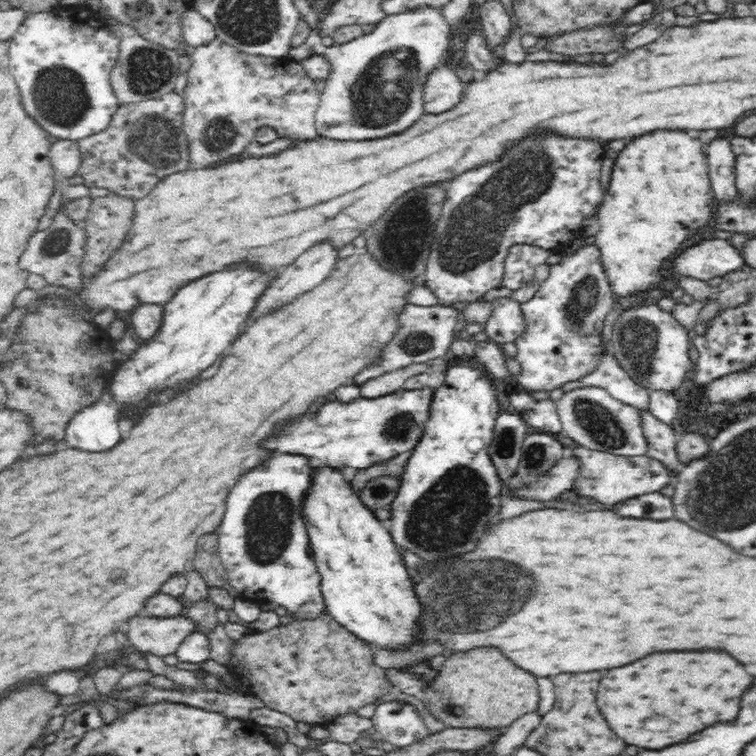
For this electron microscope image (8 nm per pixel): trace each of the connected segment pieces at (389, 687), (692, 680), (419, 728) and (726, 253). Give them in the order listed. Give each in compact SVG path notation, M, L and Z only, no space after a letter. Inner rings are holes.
M326 612L317 616L298 618L288 624L279 624L264 632L250 631L235 641L234 656L226 667L239 689L262 701L264 706L288 714L296 722L324 724L328 722L330 716L336 718L356 713L362 706L374 704L378 698L386 694L404 696L404 692L391 683L388 670L377 663L375 654L368 645L342 628ZM360 688L362 688L362 706L346 706L352 704L350 700L354 700L354 692L358 692L360 696Z
M724 652L650 654L634 664L608 670L598 686L596 706L626 744L660 750L686 740L714 722L734 720L740 708L740 694L750 682L752 676L746 668Z
M390 700L376 705L371 717L374 733L396 749L420 742L431 735L424 718L407 701Z
M713 238L686 250L680 258L674 260L673 270L678 276L690 276L707 282L748 265L743 249L732 246L728 239Z

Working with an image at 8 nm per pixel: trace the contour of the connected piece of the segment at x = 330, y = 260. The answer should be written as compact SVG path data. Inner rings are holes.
M330 240L312 246L306 254L302 254L294 264L286 266L280 276L273 280L273 285L266 289L265 296L257 304L257 309L253 312L254 318L270 312L272 308L284 302L290 302L294 296L320 284L332 274L339 261L338 256L340 252Z

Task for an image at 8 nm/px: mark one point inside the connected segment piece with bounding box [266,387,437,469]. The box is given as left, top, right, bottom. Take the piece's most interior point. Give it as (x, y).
(366, 432)

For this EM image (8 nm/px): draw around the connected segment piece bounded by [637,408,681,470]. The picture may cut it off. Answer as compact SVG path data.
M648 408L637 409L638 423L642 429L642 437L647 443L647 455L665 462L670 468L680 470L681 464L678 456L676 432L670 424L660 422Z

